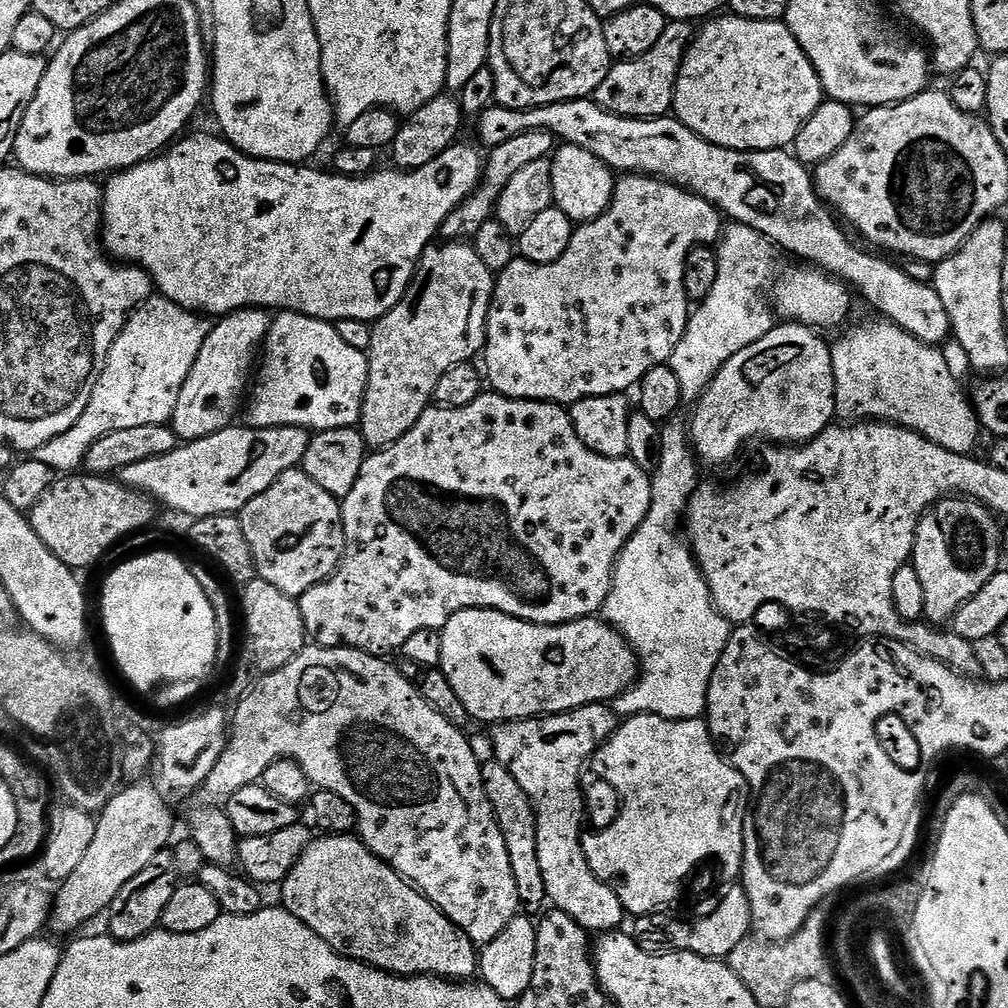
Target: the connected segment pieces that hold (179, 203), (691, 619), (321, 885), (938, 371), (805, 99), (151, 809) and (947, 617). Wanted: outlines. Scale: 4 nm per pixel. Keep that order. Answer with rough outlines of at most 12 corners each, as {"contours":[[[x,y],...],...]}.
{"contours":[[[177,139],[102,243],[208,318],[375,322],[479,186]],[[661,427],[650,514],[603,619],[636,651],[617,717],[698,720],[733,625],[680,541],[701,465]],[[355,835],[313,839],[279,903],[394,976],[477,975],[471,938]],[[885,318],[840,340],[836,416],[963,456],[982,425],[939,347]],[[720,14],[672,103],[703,140],[795,145],[826,97],[787,24]],[[136,782],[99,813],[54,892],[51,931],[107,913],[169,847],[172,808]],[[971,498],[921,518],[924,620],[947,625],[1001,571],[999,522]]]}

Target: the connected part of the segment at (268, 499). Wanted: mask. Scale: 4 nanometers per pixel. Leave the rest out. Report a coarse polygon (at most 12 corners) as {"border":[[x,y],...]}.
{"border":[[300,468],[240,511],[257,577],[298,598],[344,557],[341,501]]}

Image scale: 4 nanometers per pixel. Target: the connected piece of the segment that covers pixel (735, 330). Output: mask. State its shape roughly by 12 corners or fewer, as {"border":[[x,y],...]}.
{"border":[[732,222],[670,361],[683,399],[778,323],[776,245]]}

